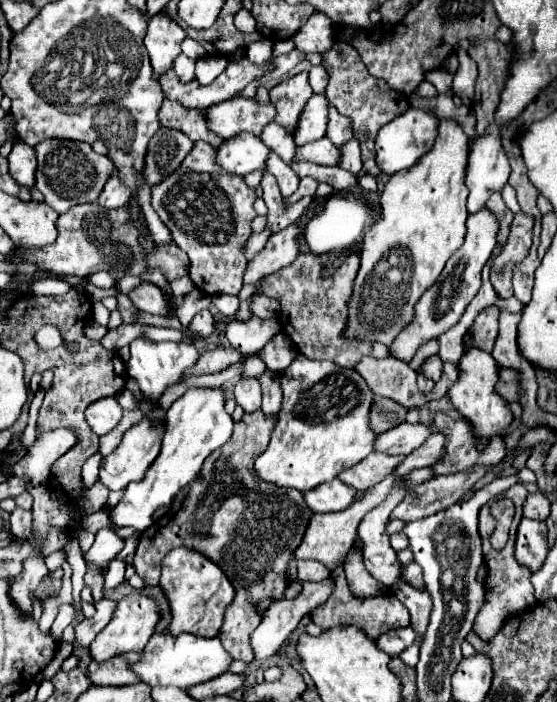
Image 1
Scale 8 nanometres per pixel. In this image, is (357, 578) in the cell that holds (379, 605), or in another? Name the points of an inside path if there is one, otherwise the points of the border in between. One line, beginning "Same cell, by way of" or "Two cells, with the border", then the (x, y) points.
Two cells, with the border (342, 565), (353, 596), (357, 598), (374, 598), (379, 593), (382, 594), (387, 588)

